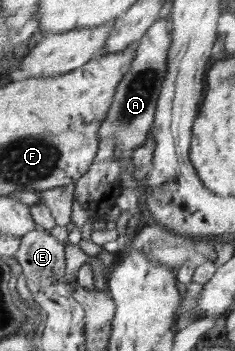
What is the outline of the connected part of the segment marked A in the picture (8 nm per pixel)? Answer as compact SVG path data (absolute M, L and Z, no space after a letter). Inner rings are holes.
M159 18L135 45L137 53L132 67L118 86L112 107L99 131L101 141L106 141L114 135L118 152L141 148L148 141L150 131L154 127L158 98L161 97L163 84L169 72L169 53L173 45L173 33L168 29L168 20Z

